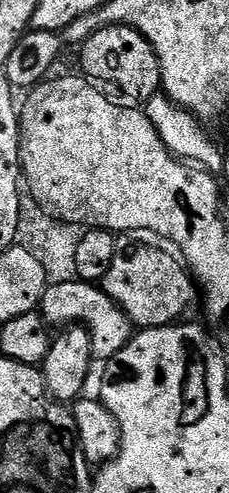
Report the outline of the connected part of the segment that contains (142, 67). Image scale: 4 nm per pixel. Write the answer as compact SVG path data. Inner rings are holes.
M111 25L98 31L92 38L83 42L80 65L85 74L96 83L121 83L127 85L134 94L155 96L162 89L162 70L151 43L129 25Z

